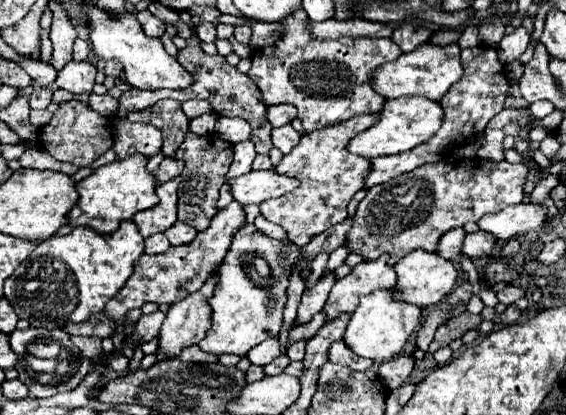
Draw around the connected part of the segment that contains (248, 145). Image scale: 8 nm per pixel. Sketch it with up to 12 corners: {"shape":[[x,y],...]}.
{"shape":[[250,140],[234,144],[234,162],[226,174],[250,172],[256,150]]}

